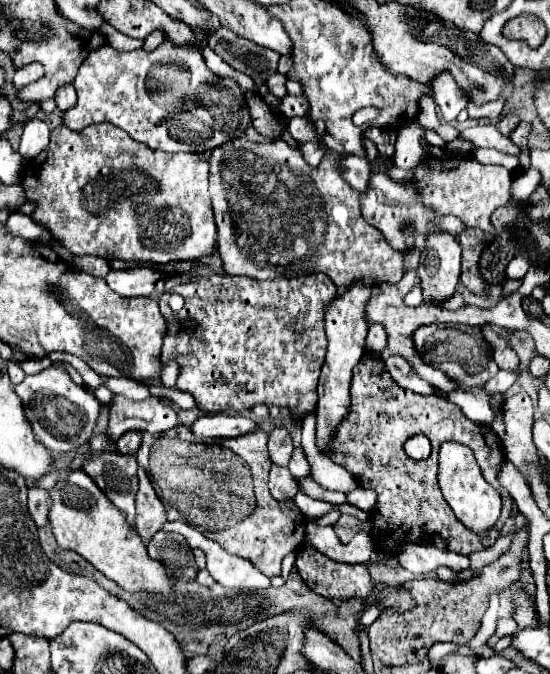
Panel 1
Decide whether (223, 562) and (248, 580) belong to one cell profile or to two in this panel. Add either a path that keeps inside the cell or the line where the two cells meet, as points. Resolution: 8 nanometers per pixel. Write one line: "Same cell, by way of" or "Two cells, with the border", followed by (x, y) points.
Same cell, by way of (234, 574)

